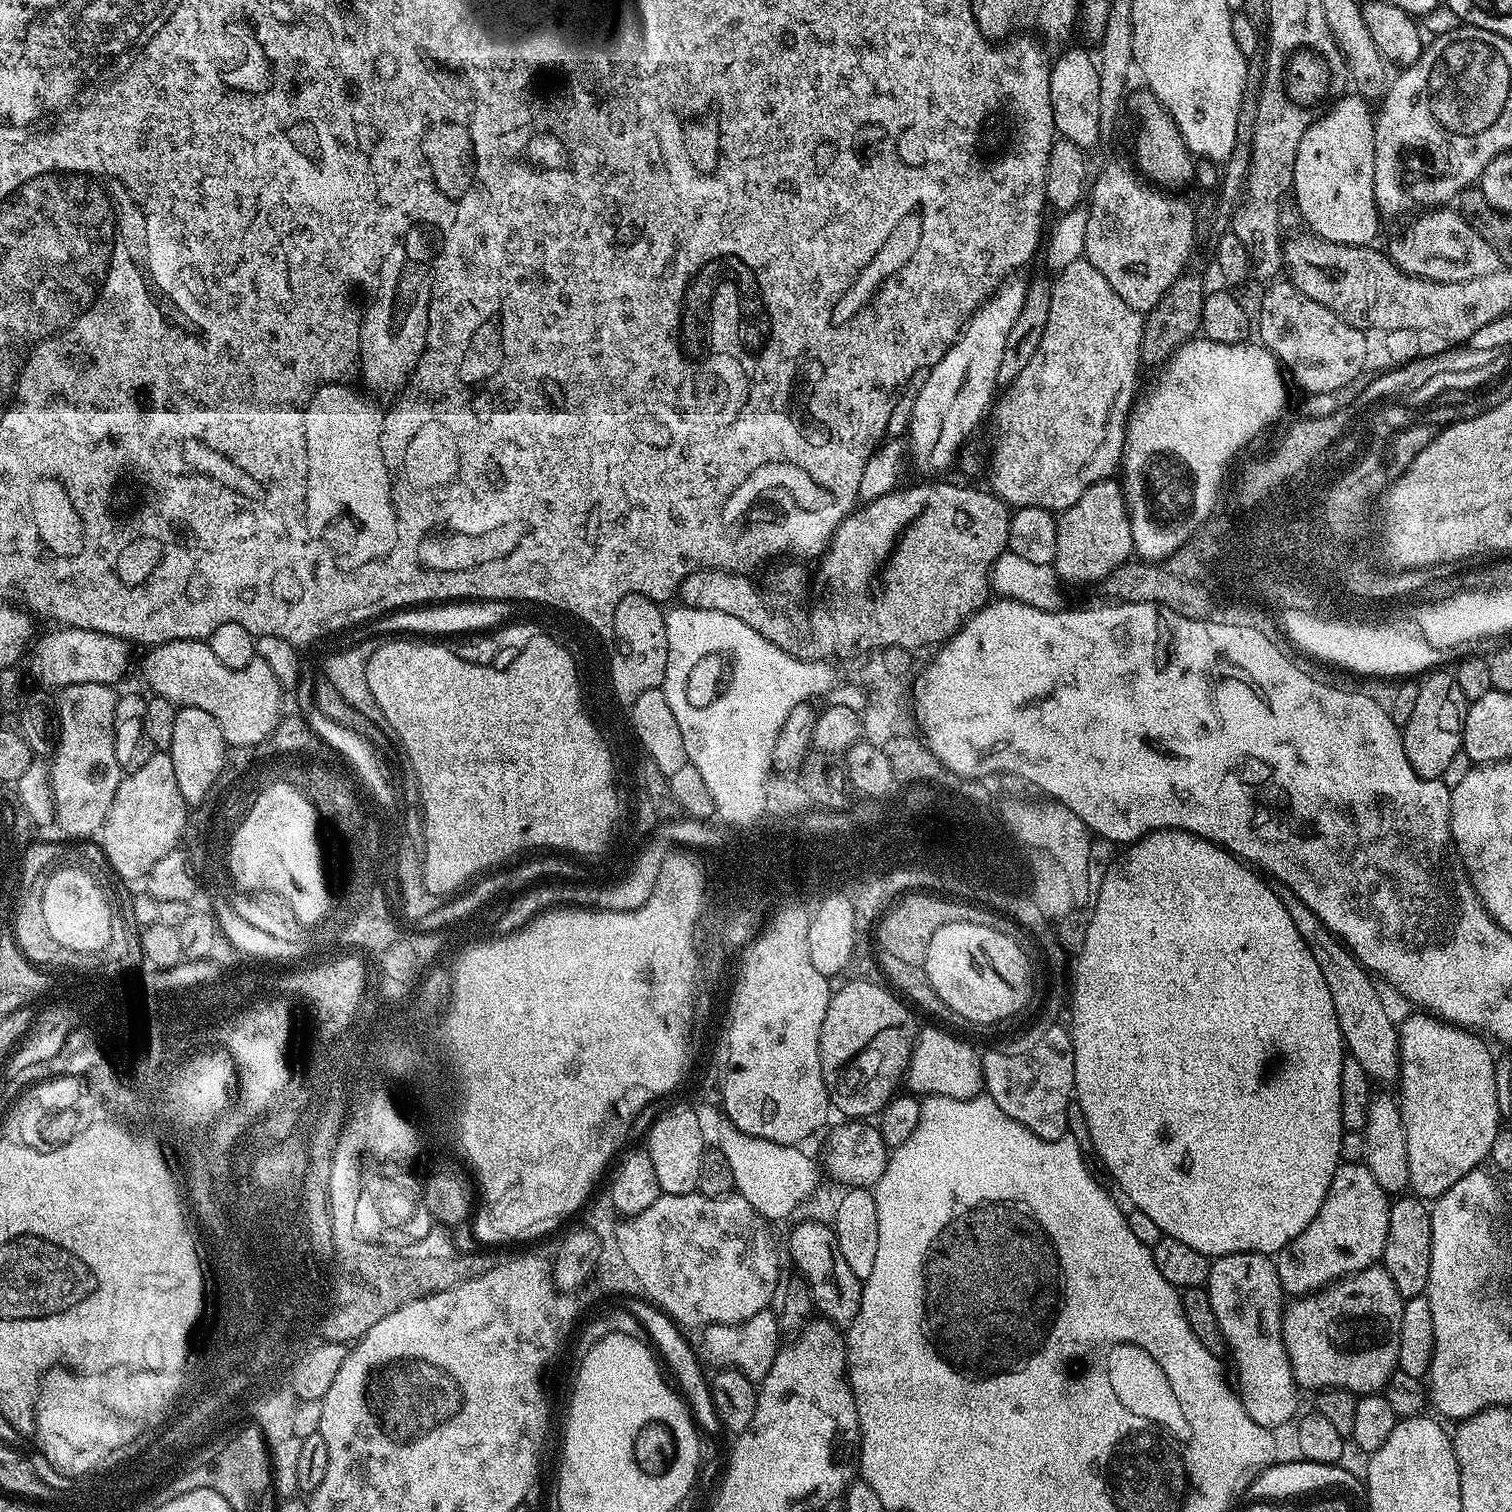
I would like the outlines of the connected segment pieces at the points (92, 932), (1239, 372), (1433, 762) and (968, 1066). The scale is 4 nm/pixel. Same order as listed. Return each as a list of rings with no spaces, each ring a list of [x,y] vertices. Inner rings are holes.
[[[61,866],[47,873],[42,884],[42,918],[54,937],[54,942],[67,952],[100,952],[113,943],[112,912],[106,894],[80,867]]]
[[[1193,338],[1189,340],[1189,342],[1176,348],[1174,353],[1172,353],[1170,359],[1167,361],[1166,367],[1163,369],[1163,371],[1164,370],[1164,377],[1162,377],[1161,380],[1157,382],[1156,389],[1154,389],[1153,392],[1150,393],[1144,401],[1142,401],[1143,399],[1141,399],[1139,403],[1137,403],[1135,407],[1133,407],[1129,415],[1128,426],[1124,438],[1124,455],[1122,457],[1122,473],[1124,472],[1124,476],[1122,475],[1122,487],[1124,489],[1124,497],[1128,502],[1128,510],[1132,518],[1132,547],[1134,549],[1135,555],[1145,560],[1163,560],[1165,558],[1171,557],[1173,555],[1171,552],[1175,552],[1176,554],[1181,551],[1183,544],[1186,543],[1188,539],[1194,536],[1196,528],[1199,527],[1199,525],[1204,521],[1207,521],[1209,517],[1213,515],[1214,509],[1217,507],[1218,504],[1218,497],[1216,498],[1216,495],[1218,495],[1220,492],[1220,483],[1222,483],[1224,480],[1224,471],[1227,470],[1228,463],[1230,463],[1231,460],[1235,458],[1236,452],[1242,451],[1248,443],[1250,443],[1251,445],[1253,441],[1257,439],[1257,436],[1263,433],[1265,429],[1267,429],[1269,426],[1275,425],[1277,421],[1280,420],[1280,411],[1282,411],[1284,408],[1284,380],[1286,384],[1285,373],[1282,371],[1281,365],[1278,363],[1276,357],[1273,356],[1267,348],[1261,346],[1259,343],[1256,342],[1245,342],[1243,344],[1223,344],[1222,342],[1214,342],[1213,340],[1207,338]]]
[[[1440,671],[1423,677],[1414,715],[1402,730],[1406,758],[1410,758],[1410,766],[1414,766],[1414,770],[1427,780],[1441,779],[1445,775],[1443,772],[1455,762],[1456,755],[1461,755],[1464,719],[1470,703],[1462,694],[1462,686],[1458,686],[1455,675],[1451,671]]]
[[[921,1027],[917,1031],[916,1041],[912,1047],[912,1057],[908,1063],[906,1073],[907,1091],[920,1098],[925,1096],[945,1096],[946,1098],[954,1098],[955,1100],[969,1100],[970,1098],[981,1095],[984,1092],[984,1071],[982,1070],[981,1053],[979,1051],[976,1053],[966,1041],[959,1040],[956,1037],[959,1035],[953,1034],[943,1027],[935,1027]]]

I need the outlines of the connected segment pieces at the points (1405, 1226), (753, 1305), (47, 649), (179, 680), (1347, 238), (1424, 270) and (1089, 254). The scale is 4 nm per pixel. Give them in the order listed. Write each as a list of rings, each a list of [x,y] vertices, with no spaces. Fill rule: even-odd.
[[[1404,1194],[1393,1199],[1388,1209],[1388,1233],[1382,1266],[1390,1274],[1398,1294],[1405,1300],[1427,1293],[1431,1257],[1432,1213],[1429,1205],[1415,1194]]]
[[[691,1192],[685,1196],[662,1194],[654,1202],[650,1202],[650,1206],[646,1206],[646,1210],[642,1210],[642,1214],[621,1219],[616,1225],[616,1237],[618,1238],[618,1250],[622,1250],[622,1258],[626,1258],[634,1278],[638,1278],[637,1289],[685,1329],[703,1330],[709,1324],[742,1324],[745,1320],[754,1318],[754,1314],[763,1312],[769,1307],[771,1299],[774,1298],[775,1287],[782,1279],[780,1256],[776,1253],[776,1240],[772,1237],[772,1228],[773,1225],[760,1216],[758,1210],[754,1210],[754,1206],[750,1206],[750,1202],[746,1202],[746,1198],[742,1198],[739,1194],[706,1198],[696,1192]]]
[[[63,626],[53,629],[45,636],[37,635],[30,648],[32,672],[45,684],[41,684],[45,689],[59,690],[82,682],[113,686],[118,684],[128,668],[127,641],[108,634],[98,634],[94,630]]]
[[[171,640],[165,644],[157,644],[144,660],[144,680],[153,689],[155,695],[166,698],[180,708],[197,708],[206,710],[206,714],[214,717],[214,722],[222,730],[225,745],[236,748],[252,748],[255,744],[263,745],[272,731],[282,719],[280,712],[281,684],[270,670],[270,666],[262,659],[254,659],[248,668],[230,670],[230,666],[222,666],[218,658],[214,658],[214,650],[202,640]]]
[[[1359,94],[1351,95],[1341,95],[1320,119],[1312,123],[1310,130],[1302,134],[1302,142],[1298,142],[1298,158],[1294,158],[1292,192],[1305,225],[1315,235],[1346,246],[1368,246],[1380,232],[1382,216],[1374,194],[1376,121],[1373,109],[1368,109],[1369,101]]]
[[[1436,206],[1431,210],[1424,210],[1421,216],[1416,216],[1401,232],[1396,232],[1388,240],[1386,255],[1395,262],[1407,276],[1421,276],[1423,280],[1433,282],[1462,282],[1470,278],[1478,278],[1482,274],[1490,274],[1495,268],[1501,267],[1502,261],[1499,254],[1478,234],[1472,221],[1461,216],[1459,211],[1448,206]]]
[[[1108,160],[1104,164],[1104,169],[1100,173],[1095,173],[1094,179],[1090,184],[1090,199],[1087,201],[1088,217],[1086,218],[1086,236],[1085,250],[1083,259],[1090,262],[1090,266],[1094,266],[1094,270],[1098,270],[1098,274],[1102,274],[1102,278],[1106,278],[1106,282],[1110,282],[1110,286],[1114,286],[1114,294],[1118,294],[1118,298],[1122,298],[1122,302],[1126,302],[1126,306],[1130,306],[1135,312],[1143,314],[1150,311],[1154,306],[1158,305],[1159,300],[1168,290],[1170,286],[1179,276],[1183,275],[1189,267],[1188,259],[1192,256],[1192,250],[1197,247],[1195,238],[1195,212],[1196,209],[1191,203],[1189,205],[1180,196],[1171,196],[1171,191],[1161,190],[1159,187],[1153,186],[1137,169],[1134,167],[1133,161],[1128,160]]]

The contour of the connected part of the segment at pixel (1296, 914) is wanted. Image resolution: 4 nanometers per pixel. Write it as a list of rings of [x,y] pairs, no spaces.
[[[1281,887],[1279,893],[1282,906],[1286,906],[1294,926],[1314,954],[1314,962],[1318,962],[1318,967],[1322,969],[1326,986],[1330,986],[1347,1055],[1360,1063],[1369,1080],[1377,1085],[1395,1085],[1400,1079],[1400,1033],[1397,1021],[1392,1021],[1392,1016],[1376,989],[1377,981],[1371,972],[1355,960],[1351,950],[1320,921],[1318,914],[1314,914],[1314,910],[1310,910],[1297,898],[1294,890]]]

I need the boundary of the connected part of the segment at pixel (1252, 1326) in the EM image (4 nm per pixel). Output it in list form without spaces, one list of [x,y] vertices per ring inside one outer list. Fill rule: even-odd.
[[[1262,1252],[1217,1256],[1211,1261],[1206,1287],[1214,1318],[1218,1318],[1224,1335],[1227,1359],[1232,1359],[1236,1371],[1234,1387],[1246,1414],[1258,1426],[1279,1430],[1297,1415],[1298,1385],[1292,1373],[1292,1357],[1284,1342],[1286,1293],[1278,1278],[1275,1259]]]

